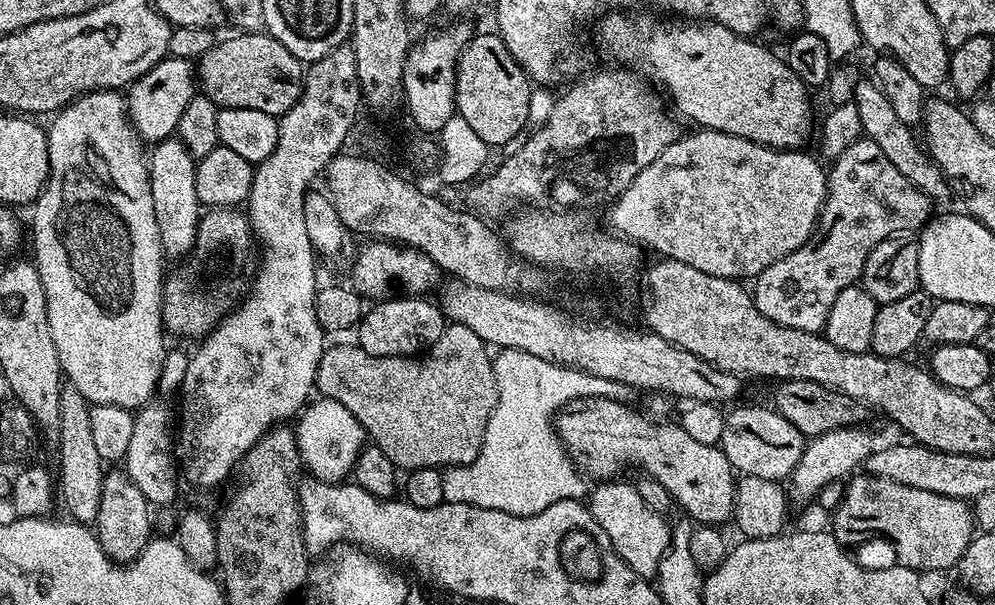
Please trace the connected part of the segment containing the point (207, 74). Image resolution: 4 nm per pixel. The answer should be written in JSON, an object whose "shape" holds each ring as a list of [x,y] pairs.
{"shape":[[[267,31],[240,32],[232,34],[229,40],[221,39],[198,61],[198,88],[210,102],[216,104],[217,109],[241,108],[242,110],[262,110],[262,114],[270,114],[277,118],[285,116],[298,102],[298,98],[304,89],[304,78],[306,75],[305,65],[282,42],[278,42]]]}

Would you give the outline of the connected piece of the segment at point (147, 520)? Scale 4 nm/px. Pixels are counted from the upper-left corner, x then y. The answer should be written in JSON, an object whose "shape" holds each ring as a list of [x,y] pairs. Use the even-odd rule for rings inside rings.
{"shape":[[[124,470],[105,471],[102,482],[102,502],[98,502],[98,514],[94,531],[102,550],[117,564],[131,564],[144,553],[144,547],[153,539],[152,512],[147,498]]]}

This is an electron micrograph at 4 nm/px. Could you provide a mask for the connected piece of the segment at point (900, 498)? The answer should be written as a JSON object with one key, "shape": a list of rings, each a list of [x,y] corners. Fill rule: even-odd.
{"shape":[[[867,474],[853,475],[847,481],[844,496],[830,518],[830,531],[840,544],[851,546],[859,540],[881,536],[892,543],[892,548],[896,551],[895,563],[921,574],[940,572],[943,568],[955,569],[974,535],[974,517],[969,501],[950,498],[946,494],[930,494],[930,490],[914,490],[914,486],[902,486],[902,482]]]}

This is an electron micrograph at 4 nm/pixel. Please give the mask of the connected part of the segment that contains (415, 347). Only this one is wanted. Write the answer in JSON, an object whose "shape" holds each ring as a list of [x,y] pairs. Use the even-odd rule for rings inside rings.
{"shape":[[[400,294],[395,298],[384,298],[365,311],[364,317],[360,320],[355,329],[355,339],[362,350],[371,356],[418,356],[428,351],[442,338],[446,327],[446,317],[439,303],[428,301],[428,298],[421,298],[416,294]]]}

